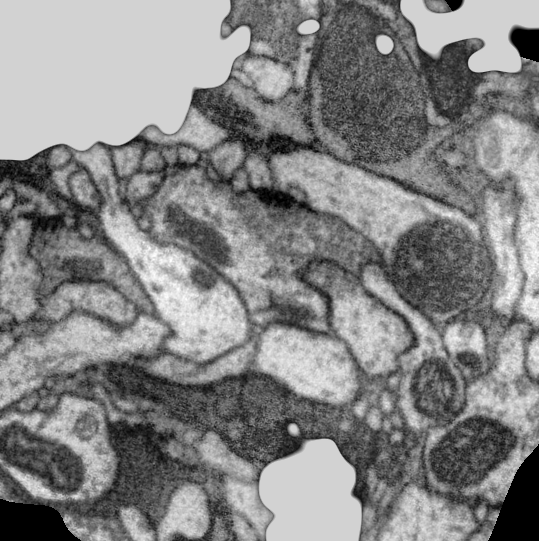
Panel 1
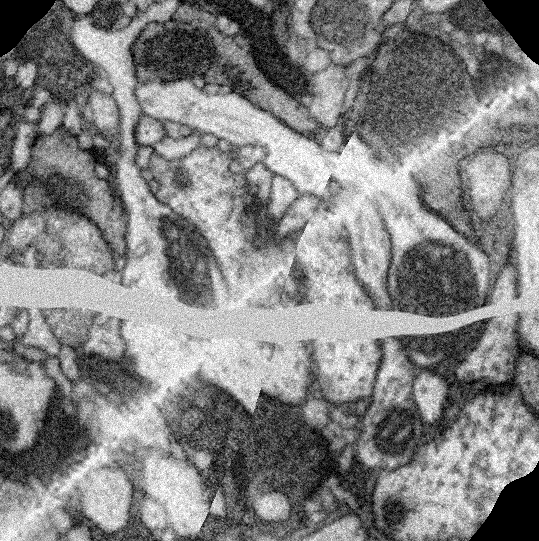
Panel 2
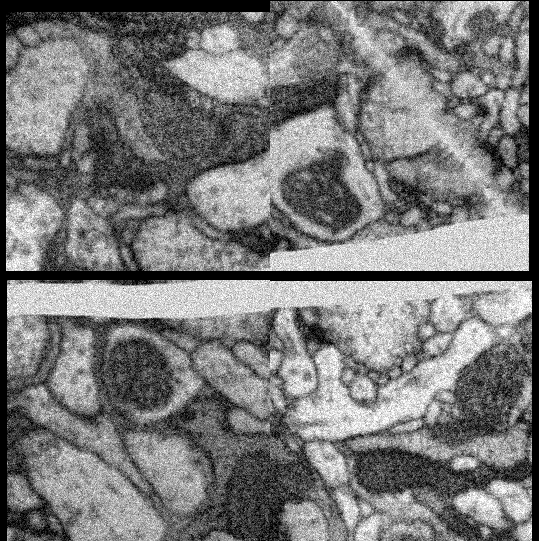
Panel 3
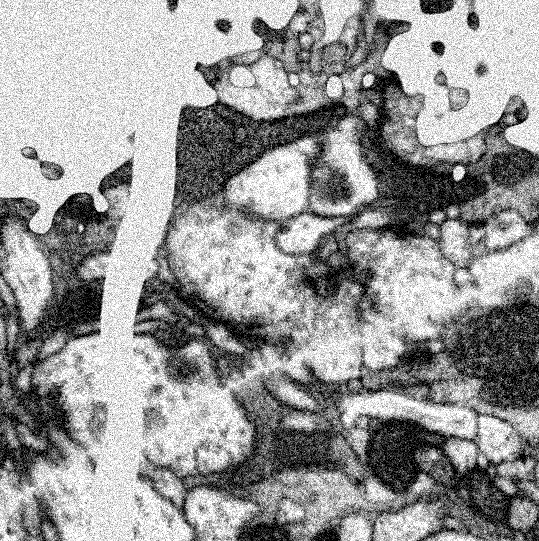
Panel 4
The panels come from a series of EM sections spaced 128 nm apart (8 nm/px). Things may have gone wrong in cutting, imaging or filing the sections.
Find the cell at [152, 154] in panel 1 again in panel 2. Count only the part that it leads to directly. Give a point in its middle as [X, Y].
[176, 129]

